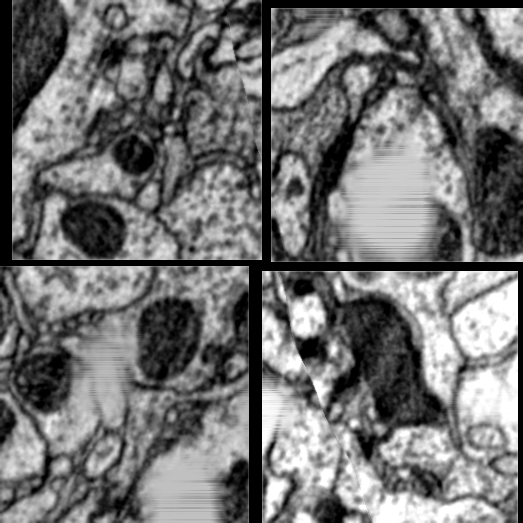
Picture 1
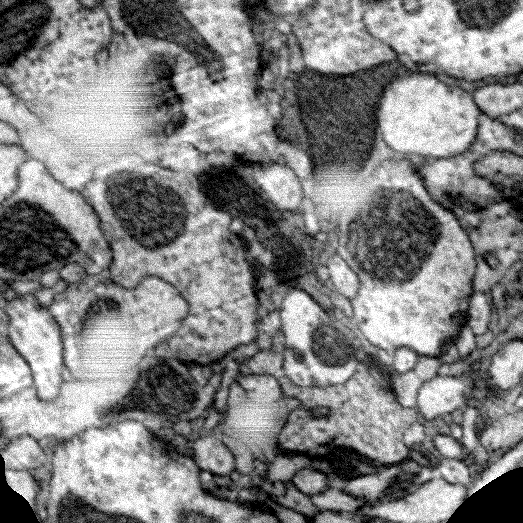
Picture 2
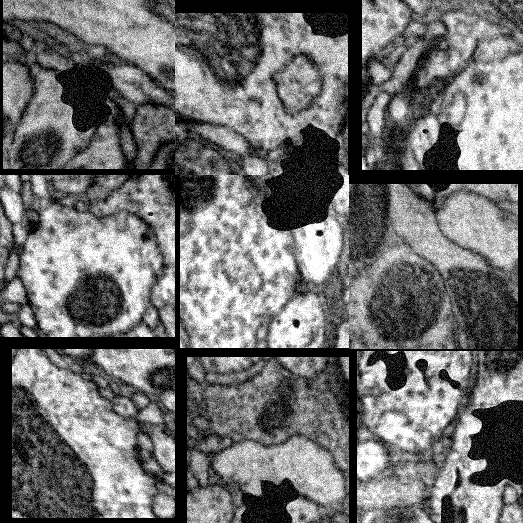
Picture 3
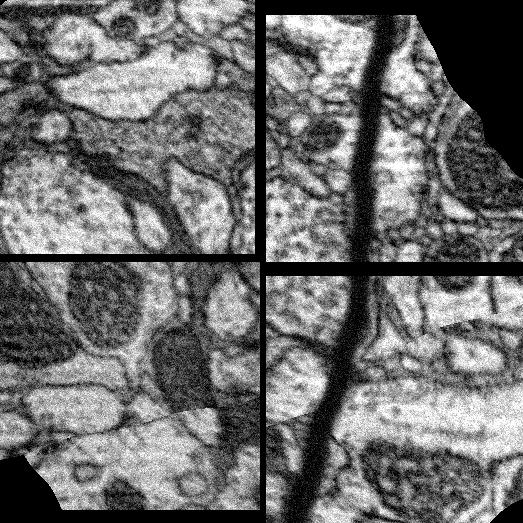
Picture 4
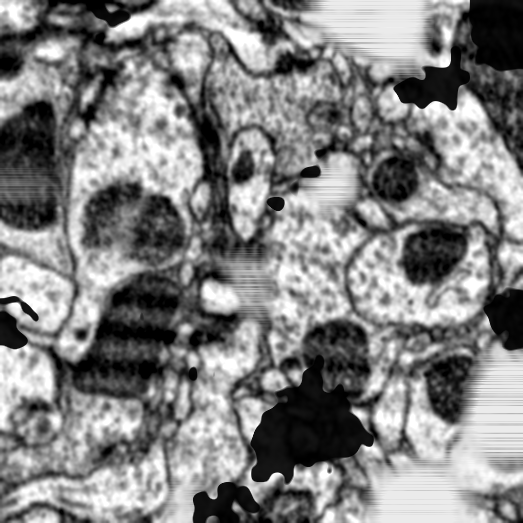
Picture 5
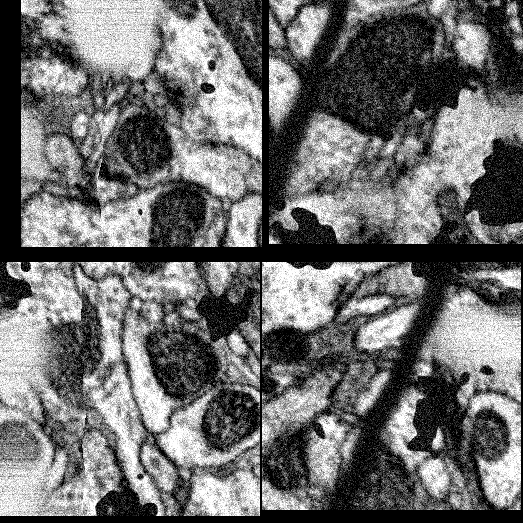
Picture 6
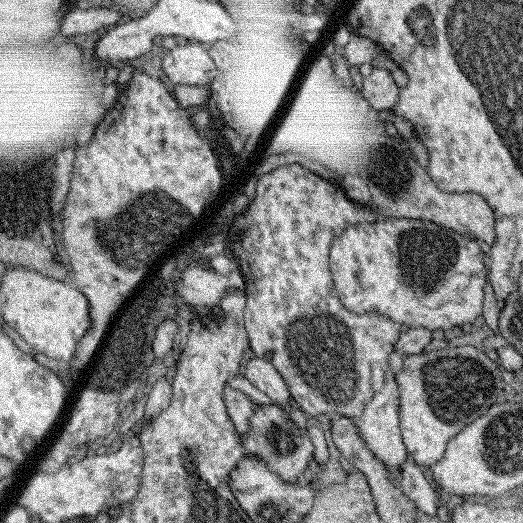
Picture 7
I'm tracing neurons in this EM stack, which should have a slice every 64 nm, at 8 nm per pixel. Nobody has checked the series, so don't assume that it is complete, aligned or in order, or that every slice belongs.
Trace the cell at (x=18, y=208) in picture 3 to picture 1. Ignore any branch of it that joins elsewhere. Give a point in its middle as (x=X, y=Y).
(x=6, y=347)

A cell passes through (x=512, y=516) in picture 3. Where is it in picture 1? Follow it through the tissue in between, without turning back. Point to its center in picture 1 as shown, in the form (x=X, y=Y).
(x=469, y=14)

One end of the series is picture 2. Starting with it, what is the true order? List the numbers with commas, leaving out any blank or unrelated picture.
2, 6, 7, 5, 1, 4, 3

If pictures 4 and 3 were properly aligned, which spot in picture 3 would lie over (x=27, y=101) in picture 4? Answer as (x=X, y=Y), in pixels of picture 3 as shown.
(x=380, y=494)

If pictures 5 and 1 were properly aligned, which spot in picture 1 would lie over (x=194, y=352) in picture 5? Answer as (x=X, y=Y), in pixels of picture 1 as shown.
(x=331, y=384)

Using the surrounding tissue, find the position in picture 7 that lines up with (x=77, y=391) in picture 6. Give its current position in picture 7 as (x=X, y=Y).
(x=333, y=389)

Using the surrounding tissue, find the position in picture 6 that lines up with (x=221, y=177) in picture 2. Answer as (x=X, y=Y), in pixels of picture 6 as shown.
(x=513, y=89)

